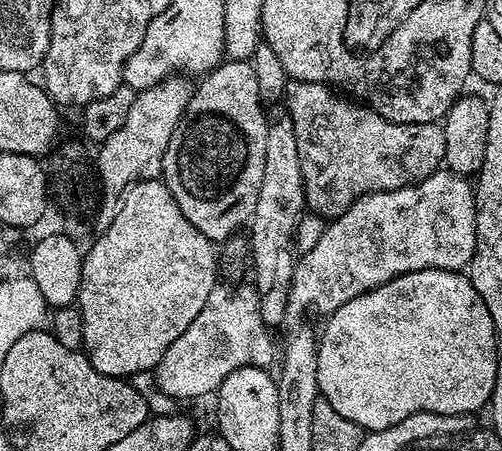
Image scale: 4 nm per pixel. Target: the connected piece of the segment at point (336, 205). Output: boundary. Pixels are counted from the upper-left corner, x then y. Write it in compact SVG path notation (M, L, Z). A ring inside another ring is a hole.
M288 81L286 102L285 114L294 125L297 138L305 204L310 213L324 220L339 218L357 199L366 194L395 191L402 186L417 184L444 165L445 136L439 122L397 124L395 121L385 120L375 110L363 104L352 104L344 95L321 82Z

